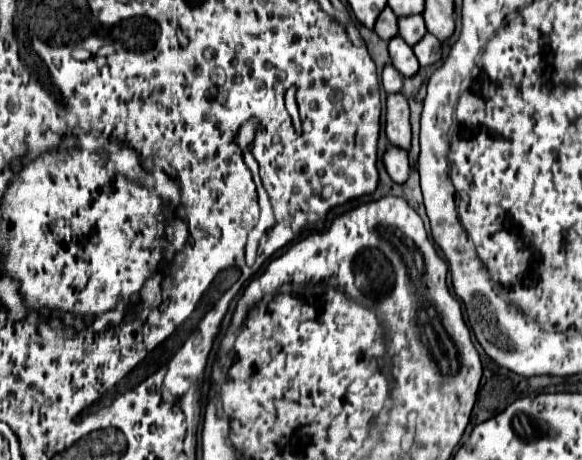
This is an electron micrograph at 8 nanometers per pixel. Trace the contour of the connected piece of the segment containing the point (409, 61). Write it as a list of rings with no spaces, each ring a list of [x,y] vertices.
[[[395,35],[389,41],[389,55],[391,55],[391,61],[393,61],[395,69],[405,77],[415,75],[415,71],[419,69],[419,63],[413,55],[413,49],[399,35]]]

